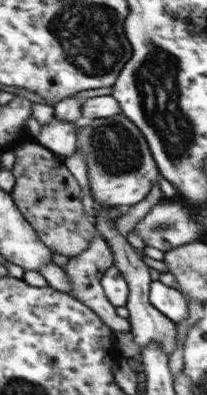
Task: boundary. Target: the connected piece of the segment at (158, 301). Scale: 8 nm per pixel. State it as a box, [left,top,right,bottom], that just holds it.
[149,281,189,324]

